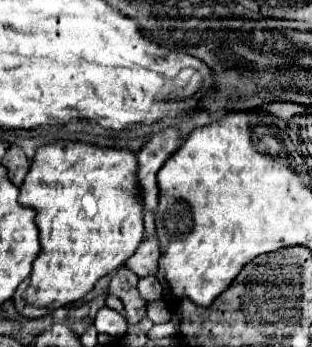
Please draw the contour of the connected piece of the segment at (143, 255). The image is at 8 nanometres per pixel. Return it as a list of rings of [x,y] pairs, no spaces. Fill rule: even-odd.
[[[157,236],[141,242],[137,252],[131,256],[131,260],[125,264],[131,268],[139,278],[157,274],[157,260],[159,260],[159,242]]]

